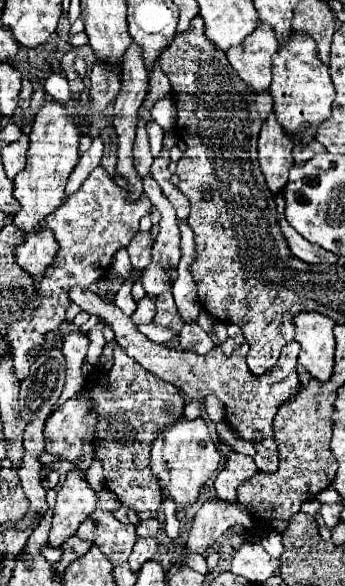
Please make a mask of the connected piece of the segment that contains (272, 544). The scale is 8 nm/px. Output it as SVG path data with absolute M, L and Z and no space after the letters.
M269 532L261 538L261 546L273 556L273 558L279 558L281 556L281 550L283 550L283 544L281 544L281 536L277 532Z

